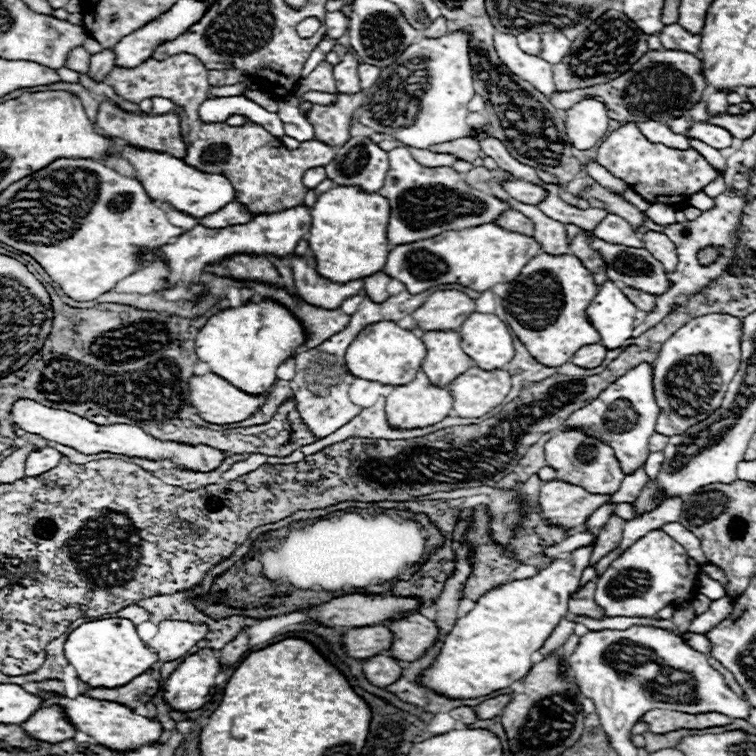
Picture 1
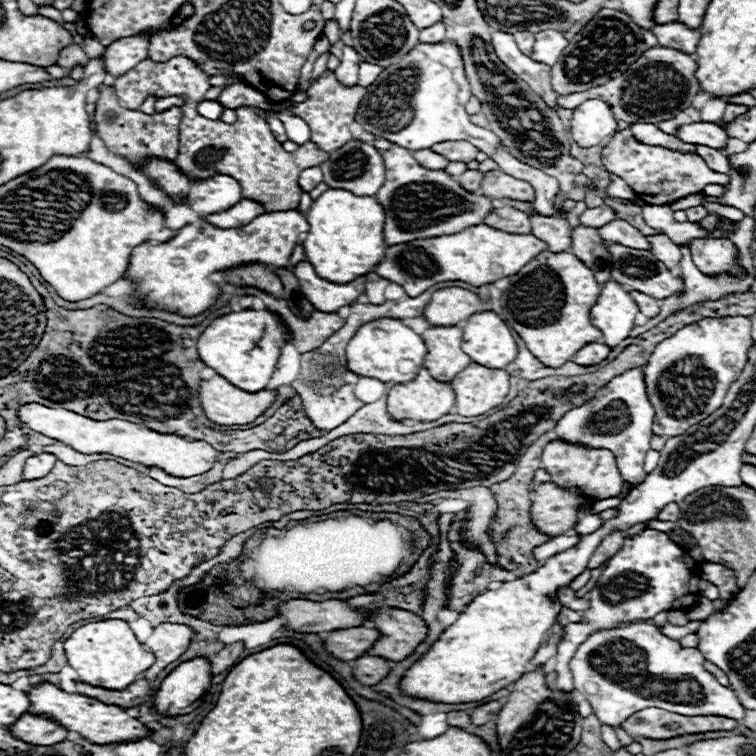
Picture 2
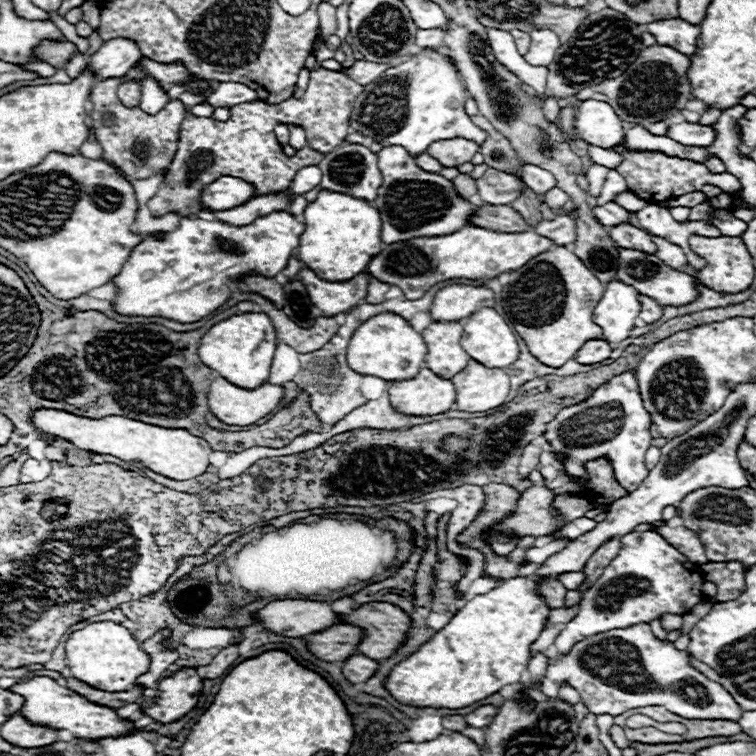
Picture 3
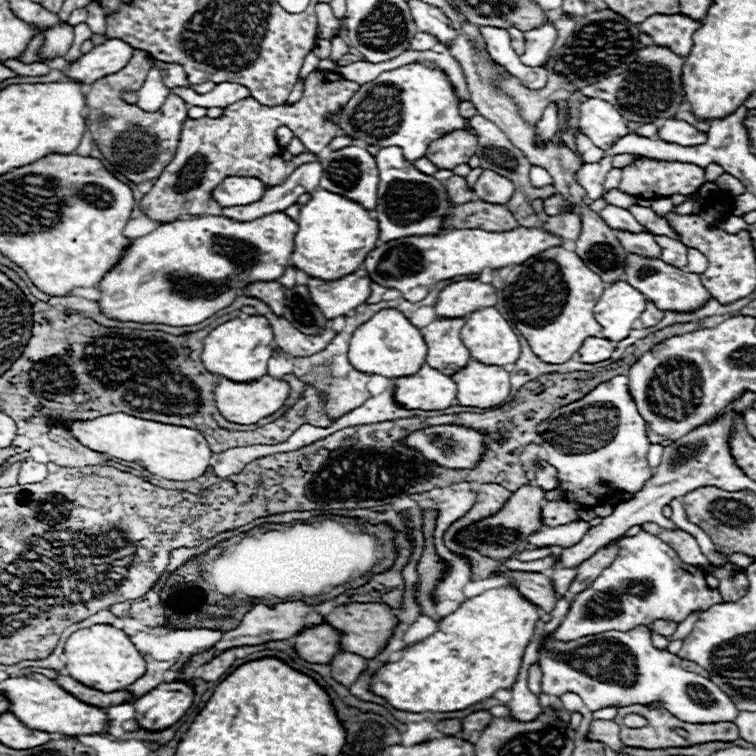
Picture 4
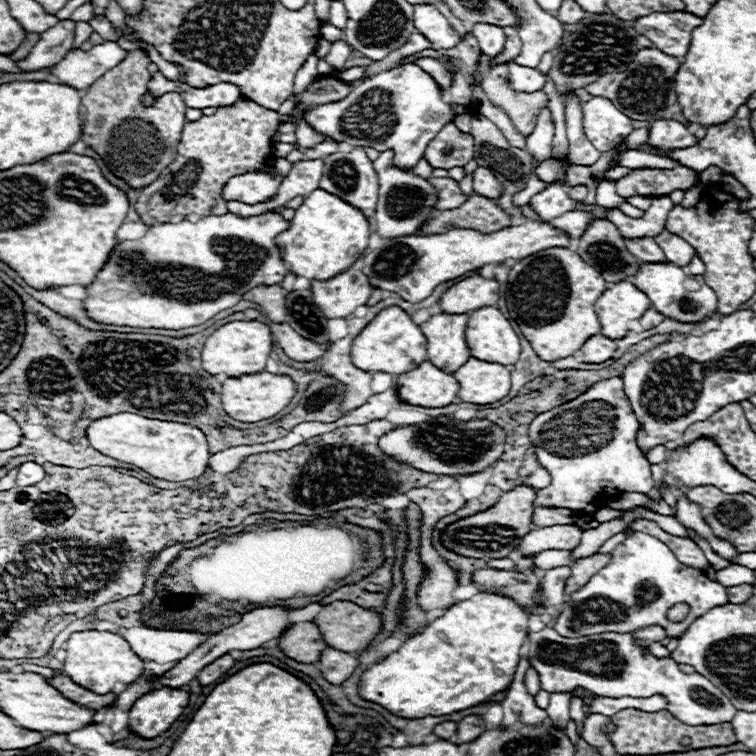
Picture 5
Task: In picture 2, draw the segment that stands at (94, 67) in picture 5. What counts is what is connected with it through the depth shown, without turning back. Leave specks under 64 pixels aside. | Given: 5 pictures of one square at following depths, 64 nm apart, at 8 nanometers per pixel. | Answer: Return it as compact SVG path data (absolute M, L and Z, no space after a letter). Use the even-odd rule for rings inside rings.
M138 34L138 36L128 36L120 38L114 44L110 44L104 50L104 60L106 68L112 76L120 76L128 70L132 70L136 64L148 58L148 42L150 34Z

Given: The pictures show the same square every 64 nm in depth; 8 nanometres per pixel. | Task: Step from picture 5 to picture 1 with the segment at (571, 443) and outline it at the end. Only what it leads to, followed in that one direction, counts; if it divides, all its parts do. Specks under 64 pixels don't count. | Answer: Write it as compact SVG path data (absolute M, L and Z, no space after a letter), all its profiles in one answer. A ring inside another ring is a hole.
M642 362L628 370L622 378L612 382L594 402L580 408L570 416L566 426L580 426L590 432L590 436L604 440L612 446L622 472L632 474L640 468L648 456L648 438L656 432L656 420L660 416L660 408L654 398L654 384L652 384L652 364Z

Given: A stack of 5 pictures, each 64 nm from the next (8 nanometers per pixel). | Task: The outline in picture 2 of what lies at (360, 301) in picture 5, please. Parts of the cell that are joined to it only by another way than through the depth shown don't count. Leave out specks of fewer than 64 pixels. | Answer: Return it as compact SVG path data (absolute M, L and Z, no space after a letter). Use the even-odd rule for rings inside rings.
M302 260L294 266L294 276L298 278L300 292L308 296L310 304L316 310L322 312L338 312L338 308L344 304L352 304L364 292L366 284L364 276L360 280L352 280L352 284L332 284L328 280L322 280L316 276L308 260Z

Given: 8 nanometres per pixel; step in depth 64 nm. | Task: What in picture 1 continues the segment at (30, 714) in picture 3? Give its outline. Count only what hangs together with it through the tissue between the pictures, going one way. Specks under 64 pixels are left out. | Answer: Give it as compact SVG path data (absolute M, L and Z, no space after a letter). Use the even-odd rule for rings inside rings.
M56 696L58 704L66 710L66 716L70 718L70 722L80 730L90 734L98 744L114 750L114 752L130 752L134 748L140 746L156 746L160 744L160 736L162 736L162 724L156 722L154 718L144 718L134 714L134 710L130 710L124 704L118 702L106 702L106 700L92 700L88 696L78 696L76 700L70 700L66 696Z

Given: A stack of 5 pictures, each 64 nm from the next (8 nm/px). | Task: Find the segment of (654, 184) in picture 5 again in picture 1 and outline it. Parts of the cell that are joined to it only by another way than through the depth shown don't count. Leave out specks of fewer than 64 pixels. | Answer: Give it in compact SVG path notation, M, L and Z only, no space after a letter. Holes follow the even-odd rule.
M626 122L624 126L604 136L604 140L598 146L596 160L652 204L680 204L688 200L692 194L700 192L718 176L717 171L694 148L676 150L664 144L652 144L650 140L646 140L646 136L634 122Z

